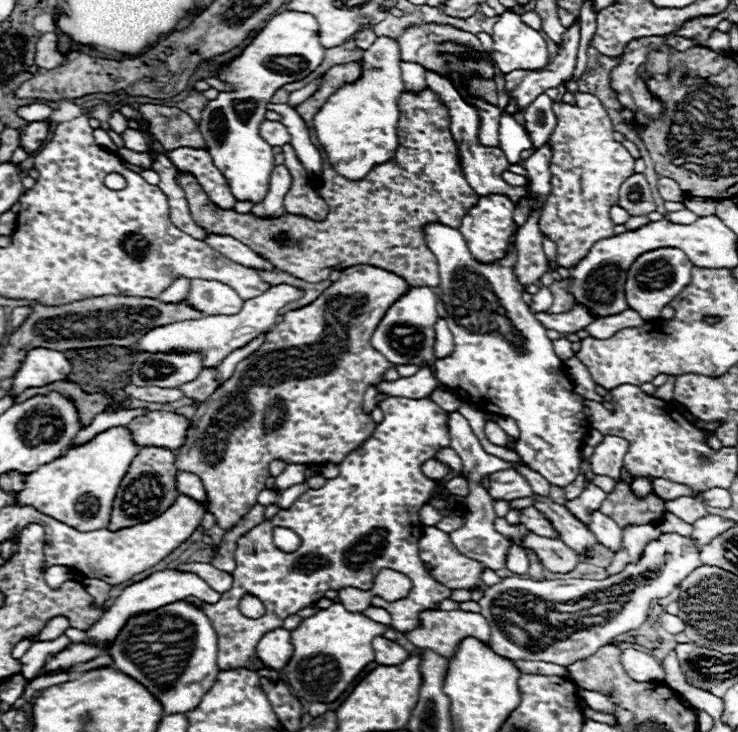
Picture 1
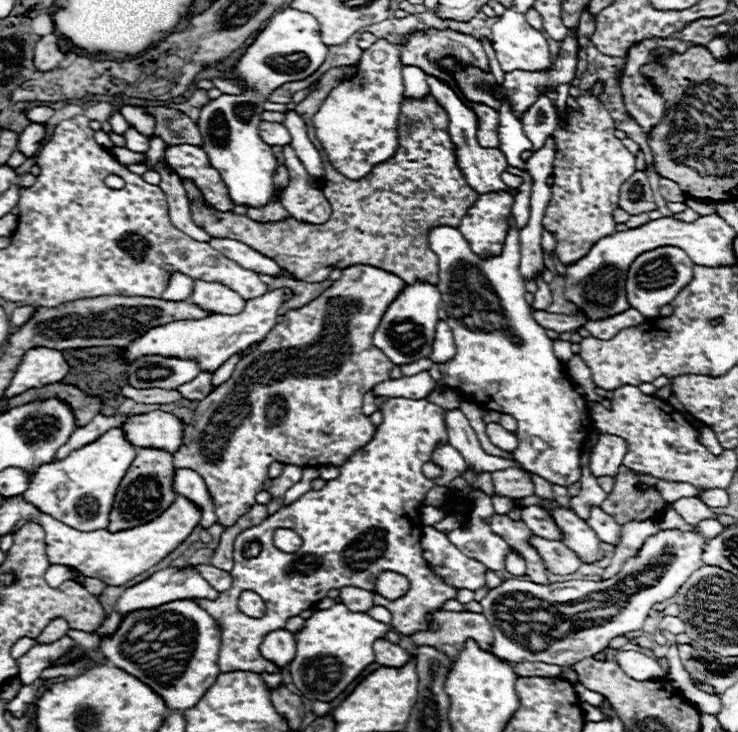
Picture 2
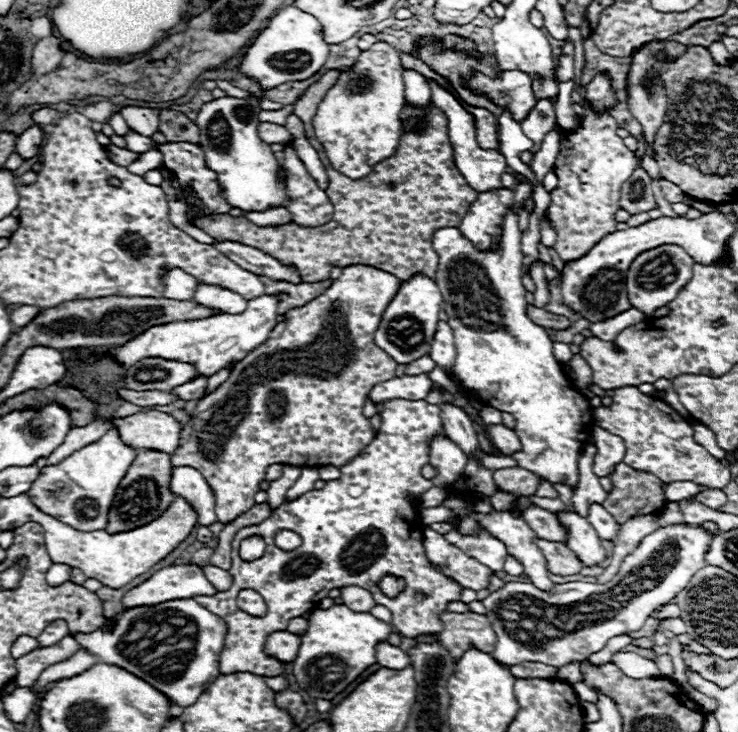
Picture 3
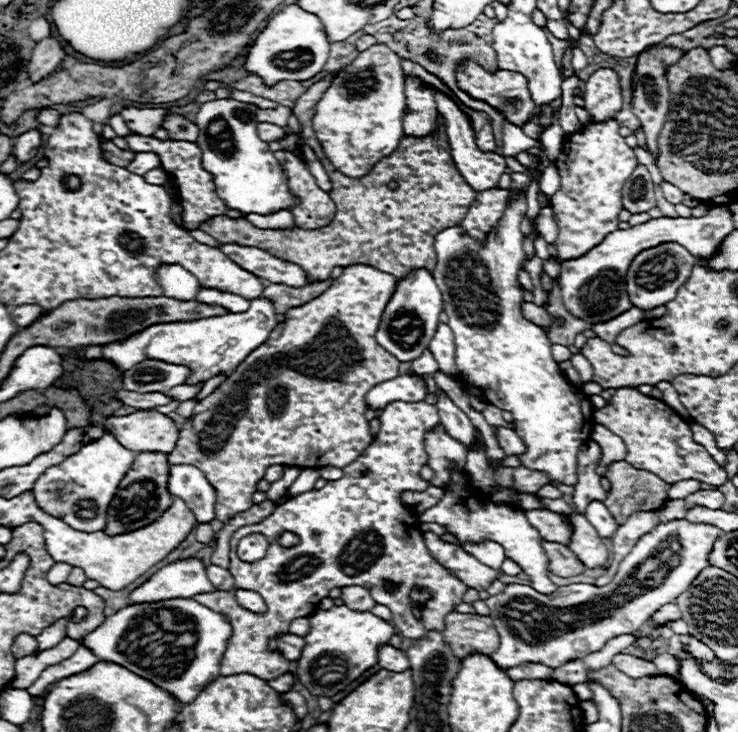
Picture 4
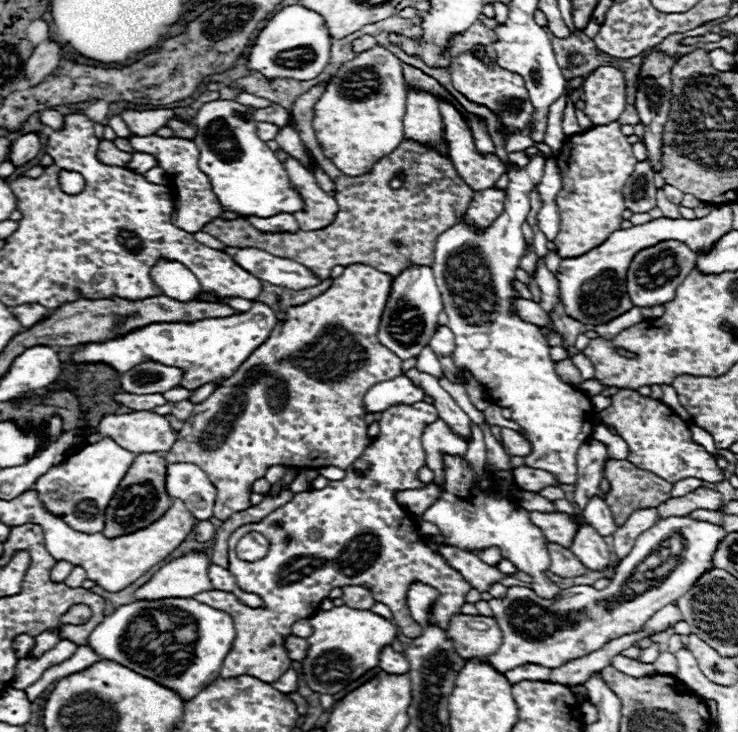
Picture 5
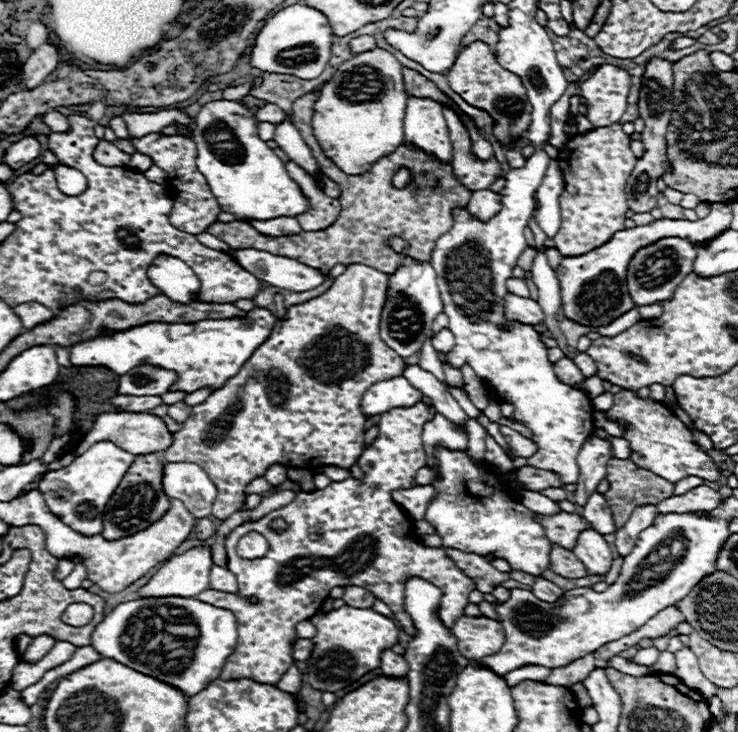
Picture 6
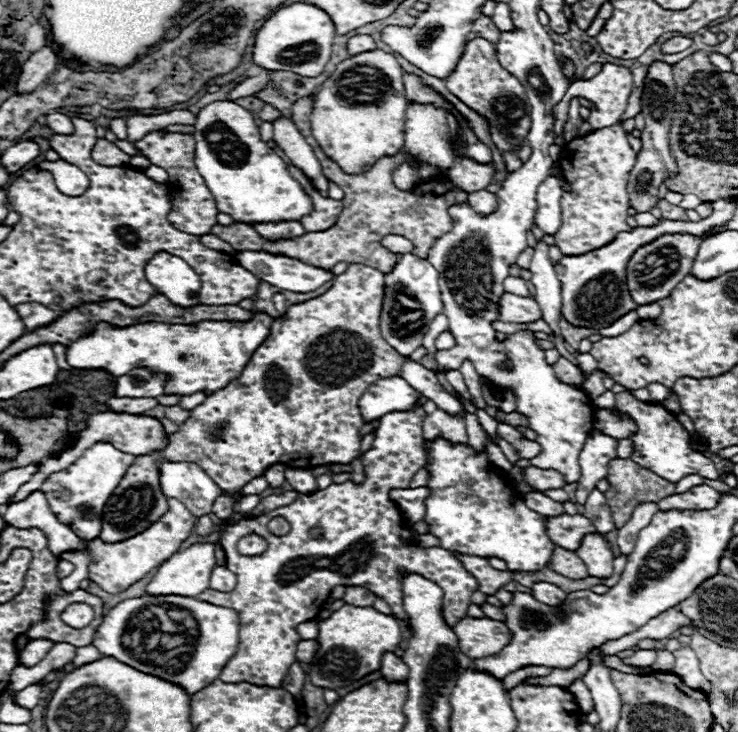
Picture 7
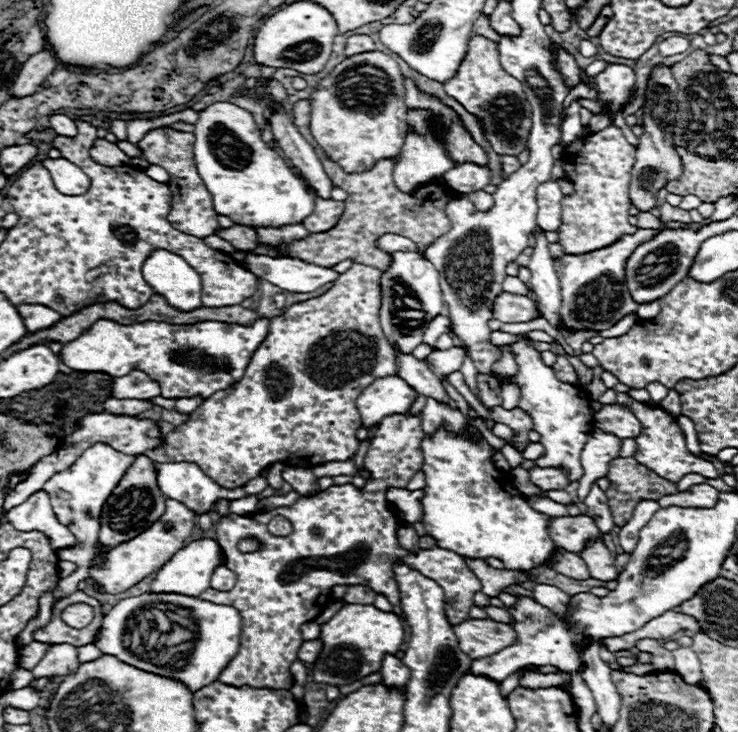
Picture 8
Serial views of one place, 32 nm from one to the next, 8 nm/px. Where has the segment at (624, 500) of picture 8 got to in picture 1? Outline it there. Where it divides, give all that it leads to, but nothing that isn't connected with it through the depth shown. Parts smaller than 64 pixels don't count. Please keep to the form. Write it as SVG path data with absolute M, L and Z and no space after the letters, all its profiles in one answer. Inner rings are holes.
M616 484L614 492L610 492L600 506L600 512L624 528L628 524L658 524L664 518L666 510L658 496L652 494L644 500L636 500L628 488Z

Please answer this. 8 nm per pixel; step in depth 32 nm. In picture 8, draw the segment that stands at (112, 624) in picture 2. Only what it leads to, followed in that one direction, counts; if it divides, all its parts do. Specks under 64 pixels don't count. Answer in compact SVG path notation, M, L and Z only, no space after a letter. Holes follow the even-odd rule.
M204 538L204 540L196 540L192 544L188 544L186 548L178 550L158 572L156 578L150 584L150 592L152 594L184 594L184 596L198 596L200 592L204 592L206 588L210 588L210 578L212 578L212 568L216 568L216 564L220 564L220 546L216 540Z

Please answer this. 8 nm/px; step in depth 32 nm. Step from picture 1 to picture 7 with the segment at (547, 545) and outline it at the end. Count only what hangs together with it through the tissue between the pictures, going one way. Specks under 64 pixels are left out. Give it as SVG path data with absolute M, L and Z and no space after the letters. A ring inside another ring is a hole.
M554 546L548 568L554 570L556 574L562 574L566 578L572 578L572 580L578 580L578 578L586 578L588 576L588 570L586 570L584 562L574 552L564 550L560 546Z

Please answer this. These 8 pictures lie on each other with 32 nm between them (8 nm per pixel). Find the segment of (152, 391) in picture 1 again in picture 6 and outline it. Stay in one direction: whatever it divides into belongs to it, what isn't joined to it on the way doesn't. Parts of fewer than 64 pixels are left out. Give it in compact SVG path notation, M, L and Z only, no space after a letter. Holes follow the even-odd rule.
M116 394L112 402L118 408L124 408L128 412L146 412L146 410L152 410L154 406L164 404L160 396L124 396L124 394Z

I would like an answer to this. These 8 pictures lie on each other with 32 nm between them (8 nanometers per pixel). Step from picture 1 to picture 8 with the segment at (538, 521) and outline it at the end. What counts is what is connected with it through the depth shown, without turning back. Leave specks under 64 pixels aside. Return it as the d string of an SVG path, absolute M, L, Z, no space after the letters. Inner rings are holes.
M560 516L560 518L550 518L548 522L548 536L558 548L568 548L570 552L580 552L586 544L588 538L600 536L596 524L588 516Z

